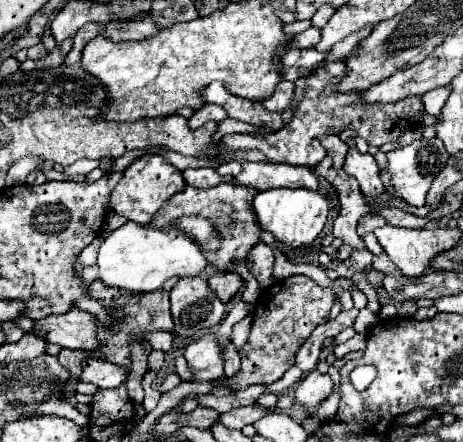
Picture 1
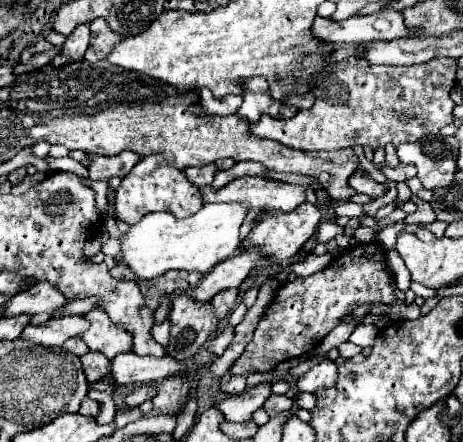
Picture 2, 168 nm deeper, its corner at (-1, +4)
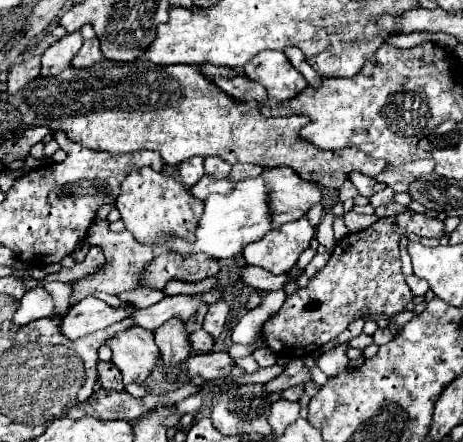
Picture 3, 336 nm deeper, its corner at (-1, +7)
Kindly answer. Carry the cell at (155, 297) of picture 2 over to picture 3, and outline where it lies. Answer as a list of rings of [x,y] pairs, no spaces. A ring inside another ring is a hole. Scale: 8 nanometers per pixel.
[[[165,252],[159,254],[149,268],[145,268],[145,274],[141,276],[143,286],[151,288],[163,288],[169,280],[185,280],[185,282],[199,282],[209,276],[215,276],[221,270],[219,262],[205,254],[195,256],[183,256]]]

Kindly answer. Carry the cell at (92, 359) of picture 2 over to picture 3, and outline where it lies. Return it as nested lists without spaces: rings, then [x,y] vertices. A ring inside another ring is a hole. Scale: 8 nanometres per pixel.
[[[99,362],[99,384],[103,388],[123,390],[119,368],[115,364],[111,364],[111,362]]]

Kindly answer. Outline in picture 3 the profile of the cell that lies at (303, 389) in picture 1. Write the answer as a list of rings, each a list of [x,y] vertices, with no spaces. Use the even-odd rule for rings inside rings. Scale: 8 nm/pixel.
[[[339,344],[335,346],[333,350],[325,352],[319,360],[317,360],[317,366],[327,374],[327,376],[337,376],[339,372],[343,372],[349,364],[349,358],[347,358],[347,348],[349,344]]]

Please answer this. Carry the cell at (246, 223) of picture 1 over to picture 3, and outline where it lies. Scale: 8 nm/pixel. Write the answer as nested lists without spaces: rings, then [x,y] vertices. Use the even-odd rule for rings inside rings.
[[[267,168],[263,170],[263,176],[271,190],[273,228],[299,220],[323,198],[323,192],[317,184],[303,180],[289,168]]]

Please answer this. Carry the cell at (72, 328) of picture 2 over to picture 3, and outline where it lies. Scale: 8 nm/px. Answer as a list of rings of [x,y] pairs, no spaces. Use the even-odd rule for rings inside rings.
[[[87,296],[63,316],[61,332],[69,340],[77,340],[85,334],[97,332],[113,322],[123,320],[125,316],[131,314],[131,310],[135,310],[133,302],[127,302],[127,306],[121,306],[121,308],[113,308],[103,300]]]

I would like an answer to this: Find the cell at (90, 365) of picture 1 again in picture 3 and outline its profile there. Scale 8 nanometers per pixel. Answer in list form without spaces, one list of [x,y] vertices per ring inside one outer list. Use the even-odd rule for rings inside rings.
[[[209,352],[209,354],[197,354],[187,360],[187,376],[201,376],[203,380],[215,380],[225,378],[231,374],[235,362],[229,356],[229,352]]]

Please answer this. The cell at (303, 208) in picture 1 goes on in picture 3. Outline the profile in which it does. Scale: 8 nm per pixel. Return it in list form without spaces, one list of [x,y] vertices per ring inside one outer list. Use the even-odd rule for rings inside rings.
[[[303,216],[301,220],[289,222],[279,230],[271,230],[265,240],[245,246],[243,258],[247,264],[261,266],[271,274],[287,274],[295,268],[299,254],[309,248],[313,236],[315,230],[307,216]]]

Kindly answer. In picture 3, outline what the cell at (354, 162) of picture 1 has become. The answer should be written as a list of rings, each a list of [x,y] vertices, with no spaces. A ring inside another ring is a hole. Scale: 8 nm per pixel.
[[[351,172],[349,174],[349,180],[359,190],[359,194],[363,194],[367,198],[371,198],[375,192],[379,192],[379,190],[385,188],[385,184],[379,184],[375,178],[369,178],[369,176],[361,174],[361,172]]]

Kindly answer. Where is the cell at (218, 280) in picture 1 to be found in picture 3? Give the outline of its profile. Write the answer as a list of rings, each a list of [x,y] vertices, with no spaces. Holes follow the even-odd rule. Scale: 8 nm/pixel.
[[[225,300],[213,304],[205,316],[205,322],[203,322],[203,330],[209,332],[213,338],[217,338],[227,322],[227,314],[229,314],[229,304]]]

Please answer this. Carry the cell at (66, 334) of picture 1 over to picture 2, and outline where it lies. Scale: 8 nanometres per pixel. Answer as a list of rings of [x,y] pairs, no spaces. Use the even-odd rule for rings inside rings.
[[[91,309],[83,315],[91,327],[79,335],[91,351],[101,351],[107,359],[113,359],[119,353],[129,353],[133,337],[123,329],[111,323],[111,319],[101,309]]]

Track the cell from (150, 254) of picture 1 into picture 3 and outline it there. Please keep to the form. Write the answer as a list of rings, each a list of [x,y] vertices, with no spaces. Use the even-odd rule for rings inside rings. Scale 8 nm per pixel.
[[[255,176],[255,178],[245,178],[237,182],[233,192],[227,196],[213,194],[205,200],[205,214],[199,222],[193,242],[171,238],[165,242],[165,246],[169,252],[177,252],[177,254],[205,252],[217,260],[227,260],[227,258],[235,258],[237,254],[241,254],[247,244],[259,242],[269,230],[271,230],[269,190],[267,190],[263,176]]]

